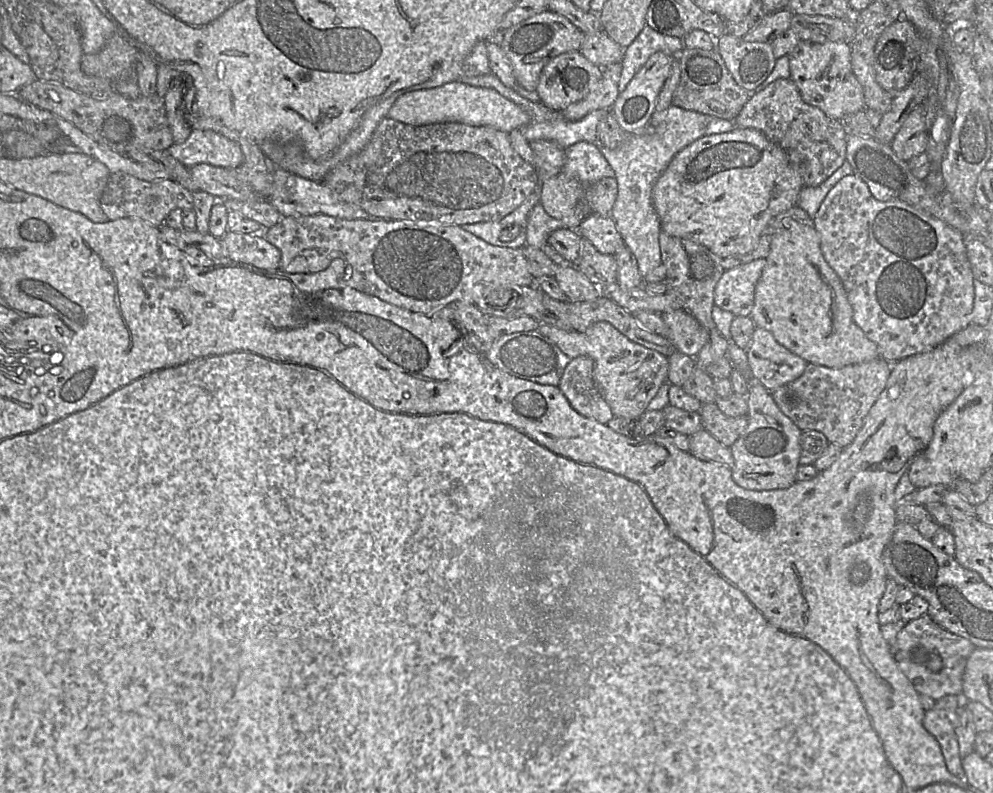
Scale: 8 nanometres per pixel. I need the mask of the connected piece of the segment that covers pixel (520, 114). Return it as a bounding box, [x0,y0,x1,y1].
[388,81,531,133]

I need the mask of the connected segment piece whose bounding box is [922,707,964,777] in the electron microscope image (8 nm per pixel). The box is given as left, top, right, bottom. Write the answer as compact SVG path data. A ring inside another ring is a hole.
M933 707L925 711L922 723L939 743L947 769L952 774L963 777L964 772L955 732L958 726L958 711Z

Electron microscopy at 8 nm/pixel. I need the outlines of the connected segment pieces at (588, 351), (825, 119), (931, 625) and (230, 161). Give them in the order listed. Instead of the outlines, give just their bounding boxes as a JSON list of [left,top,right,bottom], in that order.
[[539,322,668,419],[734,79,849,187],[890,614,977,701],[166,129,243,168]]

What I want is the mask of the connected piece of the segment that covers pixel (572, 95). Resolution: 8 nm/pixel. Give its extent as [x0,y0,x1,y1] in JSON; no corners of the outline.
[536,51,602,112]

